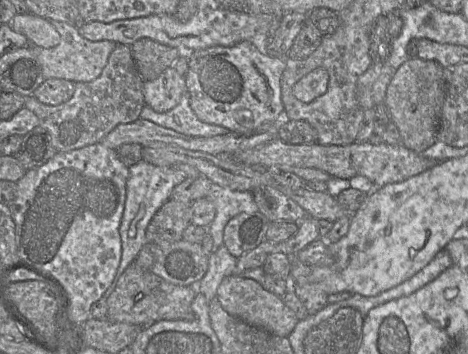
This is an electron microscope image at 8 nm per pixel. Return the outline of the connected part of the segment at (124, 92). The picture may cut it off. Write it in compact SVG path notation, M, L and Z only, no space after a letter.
M117 44L110 53L100 76L89 82L76 82L73 96L59 105L40 102L35 96L25 98L24 107L32 111L50 135L57 152L79 149L100 142L119 124L127 124L140 118L146 105L141 78L128 45Z

